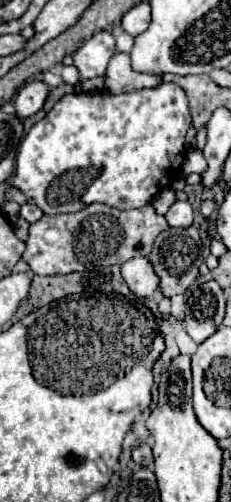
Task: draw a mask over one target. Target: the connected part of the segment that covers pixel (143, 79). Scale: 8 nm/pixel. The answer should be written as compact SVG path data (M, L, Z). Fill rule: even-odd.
M117 52L107 68L105 76L105 90L109 94L123 94L133 92L139 88L155 88L159 86L159 76L143 76L139 72L131 70L131 60L127 54Z

